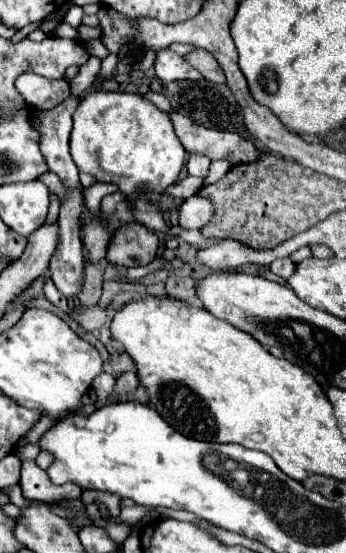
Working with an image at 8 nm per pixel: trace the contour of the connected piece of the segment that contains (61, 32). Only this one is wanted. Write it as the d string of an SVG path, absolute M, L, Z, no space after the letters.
M65 22L59 24L58 27L53 31L53 34L61 38L68 38L72 40L80 39L77 28L74 28Z

